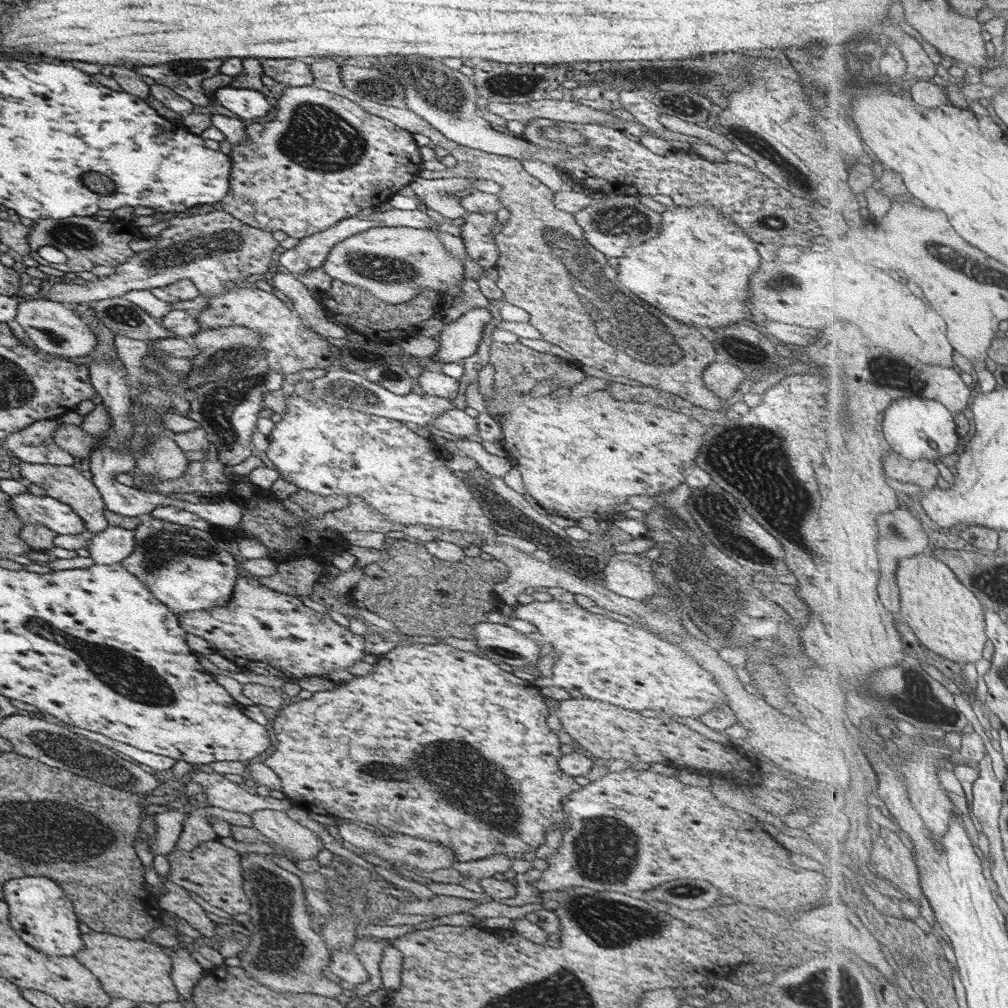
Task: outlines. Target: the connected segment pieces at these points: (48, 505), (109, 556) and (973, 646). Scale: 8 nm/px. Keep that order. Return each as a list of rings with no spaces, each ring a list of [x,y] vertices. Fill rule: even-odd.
[[[28,491],[11,496],[11,509],[23,523],[37,523],[53,531],[55,535],[73,535],[85,531],[81,518],[73,509],[49,496],[33,496]]]
[[[107,526],[91,538],[89,543],[89,557],[94,564],[109,566],[120,563],[133,553],[135,540],[133,531],[124,530],[117,526]]]
[[[932,549],[903,558],[896,576],[901,588],[903,620],[917,632],[915,636],[921,638],[925,648],[955,662],[977,662],[983,658],[988,640],[985,606],[945,562],[936,558]]]

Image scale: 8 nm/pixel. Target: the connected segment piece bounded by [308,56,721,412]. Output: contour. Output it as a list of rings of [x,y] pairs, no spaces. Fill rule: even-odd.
[[[341,56],[318,58],[319,61],[308,64],[313,86],[352,100],[363,111],[391,121],[407,132],[426,136],[435,146],[447,150],[457,163],[454,167],[437,172],[420,169],[417,174],[419,177],[483,179],[500,184],[497,199],[501,206],[507,208],[509,216],[494,239],[498,247],[498,262],[493,266],[498,274],[496,285],[502,292],[502,300],[524,309],[529,314],[530,325],[549,344],[569,352],[571,360],[581,365],[670,392],[703,410],[719,410],[720,398],[708,390],[702,381],[705,367],[716,358],[716,352],[703,332],[661,314],[655,307],[637,298],[636,294],[623,294],[626,290],[616,281],[616,277],[613,278],[615,274],[611,272],[615,272],[615,269],[607,264],[606,256],[584,239],[583,229],[575,222],[573,215],[554,207],[554,192],[523,170],[521,162],[515,158],[461,146],[445,138],[436,128],[407,108],[393,108],[359,98],[359,95],[345,89],[339,79],[339,60],[345,59]],[[609,292],[613,294],[608,296]],[[601,294],[609,300],[616,298],[627,310],[611,306],[603,308],[607,302],[597,298],[599,296],[603,300]],[[634,304],[639,308],[632,308]],[[653,324],[657,326],[653,328]]]

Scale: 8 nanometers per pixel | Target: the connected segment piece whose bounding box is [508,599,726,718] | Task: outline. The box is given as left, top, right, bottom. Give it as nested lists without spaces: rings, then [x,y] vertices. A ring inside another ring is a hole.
[[[562,601],[528,604],[517,603],[508,618],[519,618],[535,626],[535,632],[525,638],[535,640],[539,646],[550,645],[558,654],[551,666],[551,677],[538,676],[536,687],[557,686],[573,692],[582,692],[583,698],[603,701],[632,711],[661,710],[671,716],[694,718],[726,704],[726,696],[714,683],[712,674],[701,668],[677,645],[602,614],[585,611],[577,603]]]

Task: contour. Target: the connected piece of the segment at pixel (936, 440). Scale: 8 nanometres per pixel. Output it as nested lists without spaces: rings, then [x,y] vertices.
[[[909,397],[893,401],[893,404],[886,410],[883,428],[886,441],[893,450],[911,460],[941,459],[947,454],[953,454],[961,442],[960,434],[957,432],[955,414],[938,400]]]

